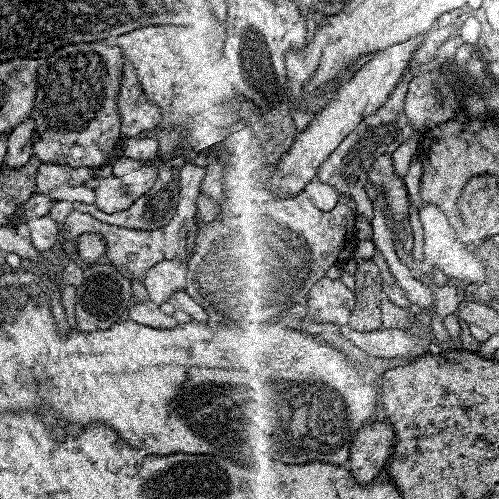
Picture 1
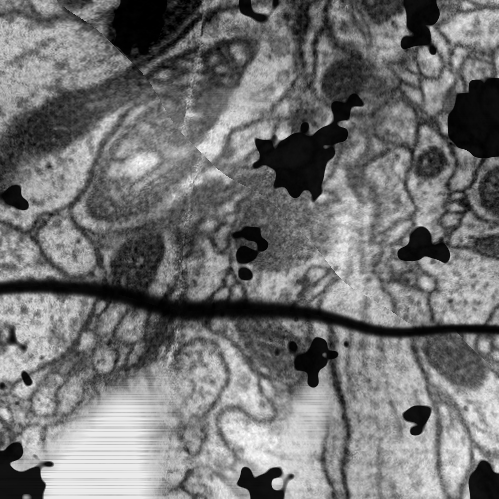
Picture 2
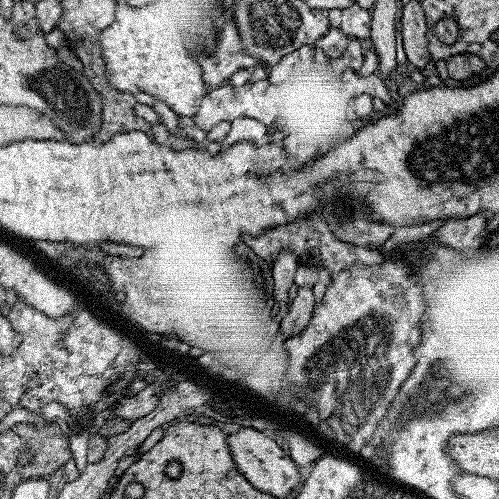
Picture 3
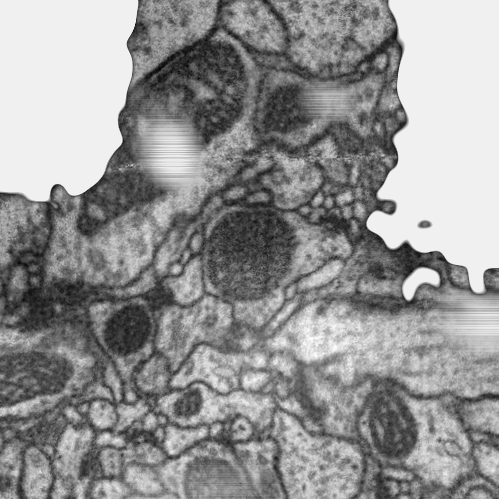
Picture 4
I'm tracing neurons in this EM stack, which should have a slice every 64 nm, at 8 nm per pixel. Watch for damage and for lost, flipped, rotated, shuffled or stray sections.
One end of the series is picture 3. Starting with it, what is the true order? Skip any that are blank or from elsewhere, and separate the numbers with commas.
3, 2, 4, 1

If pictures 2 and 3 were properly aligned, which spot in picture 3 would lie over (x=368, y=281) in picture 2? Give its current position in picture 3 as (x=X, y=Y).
(x=160, y=163)

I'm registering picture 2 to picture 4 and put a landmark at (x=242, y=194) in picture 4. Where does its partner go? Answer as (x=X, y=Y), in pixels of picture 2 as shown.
(x=220, y=221)

